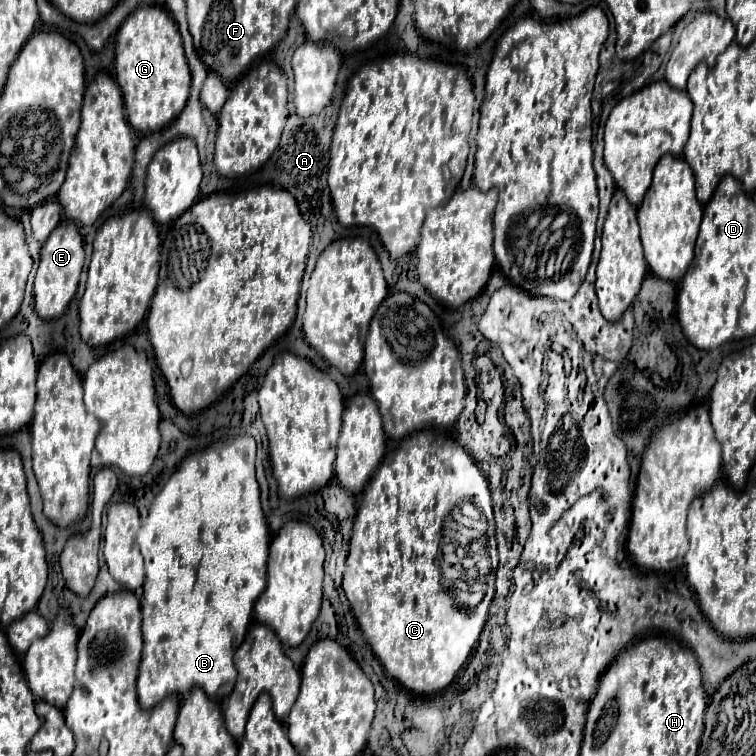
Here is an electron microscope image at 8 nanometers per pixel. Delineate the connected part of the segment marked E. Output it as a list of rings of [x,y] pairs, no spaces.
[[[71,220],[59,222],[59,230],[55,230],[55,234],[51,234],[51,238],[47,238],[47,242],[41,246],[41,260],[39,260],[39,268],[37,268],[35,284],[33,284],[37,314],[41,314],[43,318],[57,318],[65,312],[67,304],[77,292],[83,260],[85,260],[83,236],[77,224]]]

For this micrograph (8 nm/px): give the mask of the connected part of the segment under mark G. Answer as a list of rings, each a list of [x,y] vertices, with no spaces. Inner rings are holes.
[[[141,6],[127,16],[117,32],[115,78],[121,86],[127,120],[139,132],[161,130],[179,116],[187,98],[191,72],[175,20],[161,6]]]

